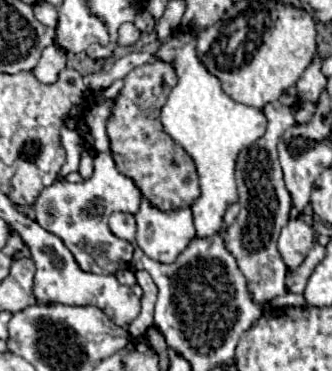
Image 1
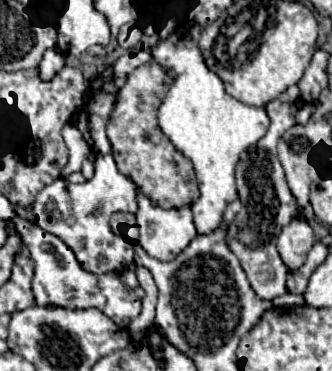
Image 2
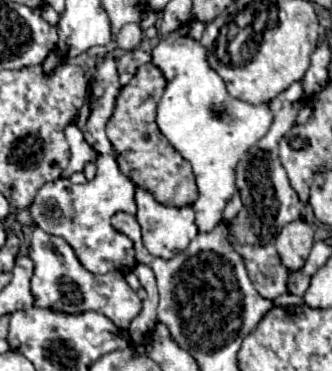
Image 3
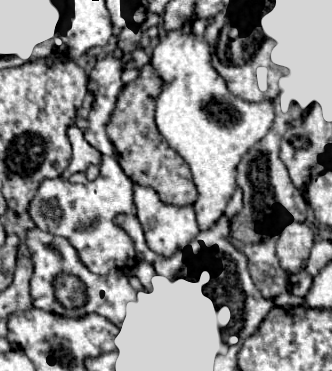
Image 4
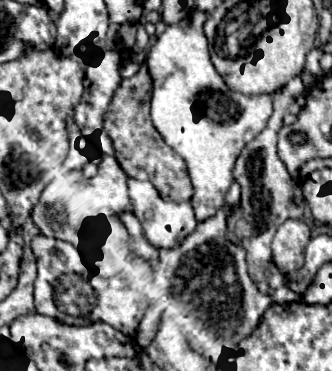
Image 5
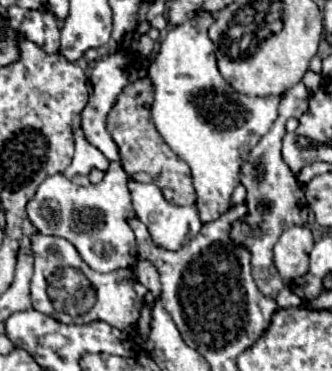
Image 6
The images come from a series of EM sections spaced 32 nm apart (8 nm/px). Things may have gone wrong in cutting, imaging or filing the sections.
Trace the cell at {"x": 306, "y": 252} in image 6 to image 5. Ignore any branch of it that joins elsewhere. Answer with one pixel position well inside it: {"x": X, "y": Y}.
{"x": 289, "y": 245}

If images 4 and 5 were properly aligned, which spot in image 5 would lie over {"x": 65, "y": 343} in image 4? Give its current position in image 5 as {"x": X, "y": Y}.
{"x": 69, "y": 347}

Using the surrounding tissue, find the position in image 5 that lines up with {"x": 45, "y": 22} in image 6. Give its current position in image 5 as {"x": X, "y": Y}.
{"x": 41, "y": 18}

